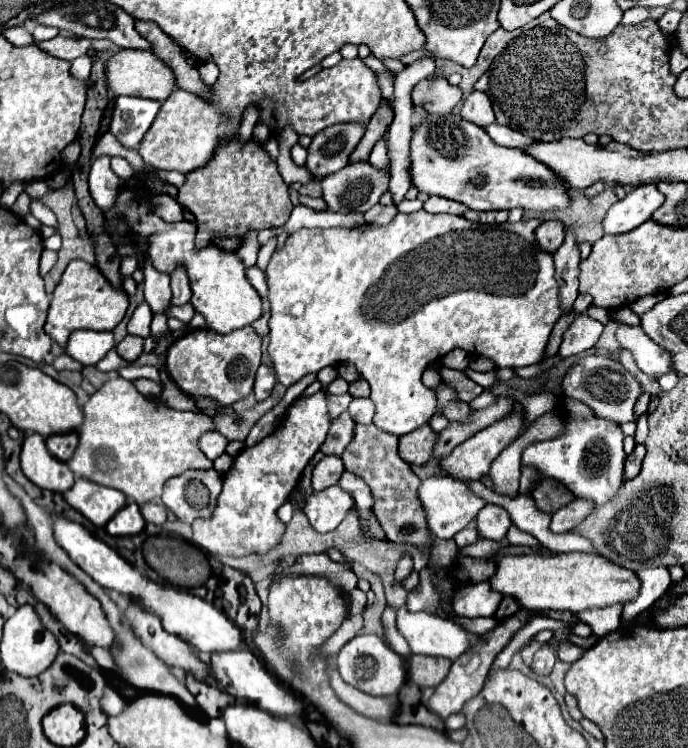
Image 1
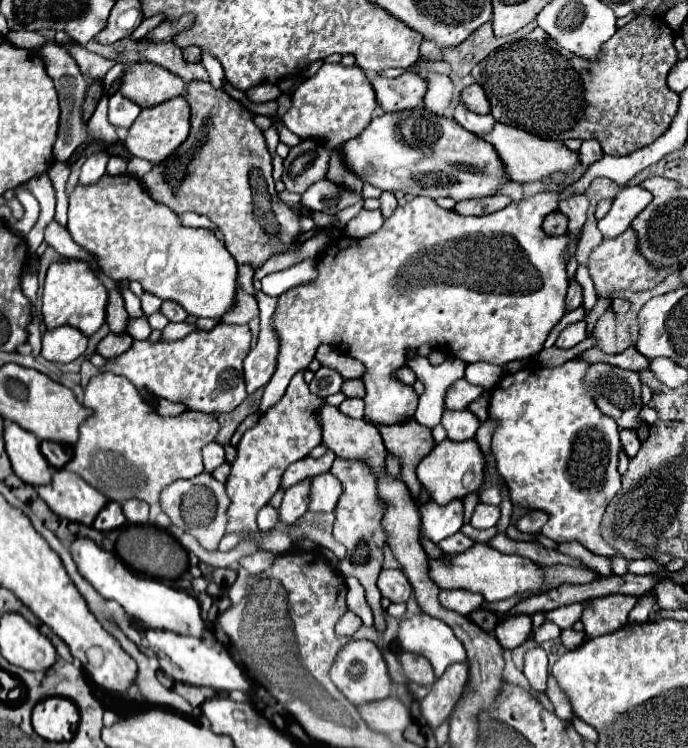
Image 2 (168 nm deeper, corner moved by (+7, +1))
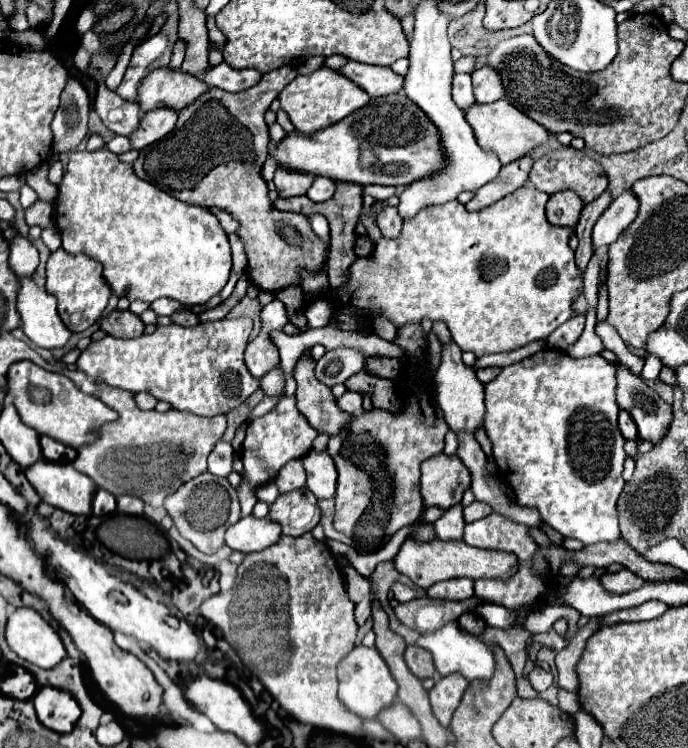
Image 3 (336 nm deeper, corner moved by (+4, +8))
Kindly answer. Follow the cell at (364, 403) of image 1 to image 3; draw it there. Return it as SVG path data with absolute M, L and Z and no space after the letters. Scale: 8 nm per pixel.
M345 392L341 398L337 398L337 406L347 414L359 414L361 408L361 394L359 392Z

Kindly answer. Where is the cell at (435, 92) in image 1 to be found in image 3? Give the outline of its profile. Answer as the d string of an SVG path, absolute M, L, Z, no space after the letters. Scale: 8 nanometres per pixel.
M347 62L339 68L339 72L363 88L371 98L389 96L395 92L403 92L403 76L391 72L385 66L367 66L361 62Z

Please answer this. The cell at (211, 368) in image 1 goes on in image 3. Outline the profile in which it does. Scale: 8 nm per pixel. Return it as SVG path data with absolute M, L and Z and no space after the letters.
M249 318L239 320L217 320L197 324L193 328L183 328L177 324L157 326L155 334L143 334L137 338L113 338L105 336L99 342L91 342L79 356L77 368L85 372L95 382L105 382L111 388L137 392L149 392L157 400L165 400L173 410L189 410L197 416L217 416L241 406L257 388L259 380L251 376L245 366L243 352L247 338L251 334L253 322Z

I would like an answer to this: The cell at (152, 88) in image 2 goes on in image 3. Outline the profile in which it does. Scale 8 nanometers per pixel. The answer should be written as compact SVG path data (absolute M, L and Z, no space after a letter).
M159 68L143 78L139 84L137 100L143 112L157 108L171 108L179 112L185 106L193 104L193 100L197 100L197 96L205 94L207 90L209 86L197 76L181 70Z

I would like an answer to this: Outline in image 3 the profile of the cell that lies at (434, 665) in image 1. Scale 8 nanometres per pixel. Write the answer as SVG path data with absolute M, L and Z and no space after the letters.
M407 646L407 650L405 650L405 660L407 660L409 670L411 670L417 678L421 678L421 680L431 678L433 672L435 672L435 664L433 664L431 652L427 652L427 650L419 648L419 646Z

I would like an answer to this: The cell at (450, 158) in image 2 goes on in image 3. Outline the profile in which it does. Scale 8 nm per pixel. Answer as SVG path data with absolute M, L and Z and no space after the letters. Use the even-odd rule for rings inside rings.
M389 94L369 100L365 108L351 112L345 120L339 120L329 128L321 128L321 132L311 136L291 132L269 150L269 156L279 168L291 172L325 176L337 182L355 182L361 186L405 186L443 168L443 150L439 146L435 126L427 120L425 112L417 108L417 104L407 100L405 94ZM365 150L371 150L377 158L371 168L361 168L359 164Z

